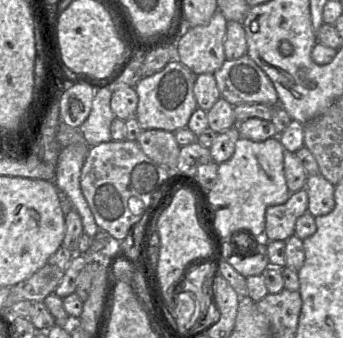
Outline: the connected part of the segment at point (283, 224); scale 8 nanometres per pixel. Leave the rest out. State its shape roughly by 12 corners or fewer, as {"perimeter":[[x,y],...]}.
{"perimeter":[[308,192],[266,209],[264,239],[286,241],[308,212]]}

